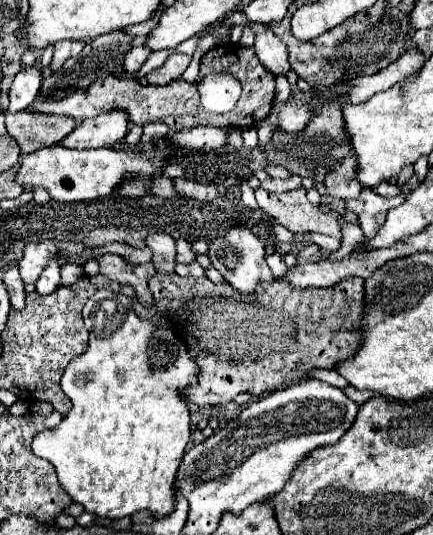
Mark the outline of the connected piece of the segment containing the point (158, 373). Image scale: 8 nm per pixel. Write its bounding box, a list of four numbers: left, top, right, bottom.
[32,289,200,519]

